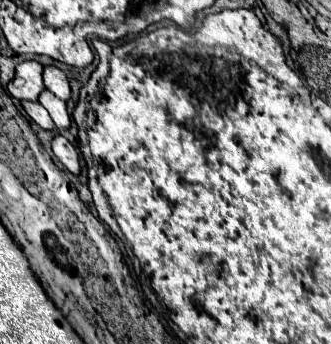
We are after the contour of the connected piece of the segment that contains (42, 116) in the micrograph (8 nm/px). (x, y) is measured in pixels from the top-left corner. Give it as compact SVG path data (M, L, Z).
M21 103L23 109L27 111L27 115L45 131L57 131L53 119L49 117L49 113L45 111L45 107L41 103Z

